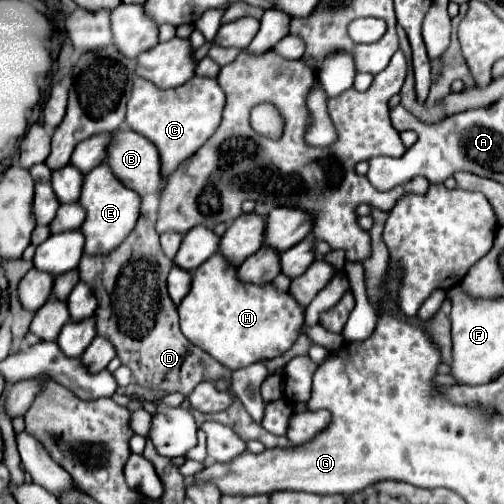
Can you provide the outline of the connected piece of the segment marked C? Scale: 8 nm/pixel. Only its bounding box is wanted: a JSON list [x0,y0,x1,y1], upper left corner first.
[126,76,224,180]

